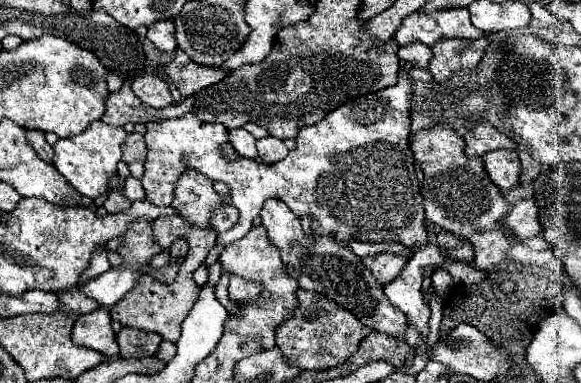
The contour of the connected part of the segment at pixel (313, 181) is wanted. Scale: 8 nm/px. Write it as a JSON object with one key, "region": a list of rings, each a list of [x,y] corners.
{"region":[[[400,76],[398,82],[396,82],[394,86],[388,86],[386,90],[378,90],[378,92],[374,92],[374,94],[360,96],[360,98],[356,98],[356,100],[352,100],[352,102],[346,102],[346,104],[338,106],[336,110],[332,110],[330,114],[326,114],[326,118],[322,118],[320,122],[316,122],[316,124],[312,124],[312,126],[302,126],[300,132],[298,132],[298,136],[296,136],[296,148],[294,148],[284,160],[280,160],[280,162],[276,162],[276,164],[270,164],[270,166],[266,166],[266,164],[262,164],[262,162],[256,162],[256,160],[248,160],[248,158],[236,158],[234,162],[232,162],[232,160],[226,160],[224,154],[222,154],[222,144],[228,142],[228,130],[226,130],[222,124],[206,124],[206,122],[200,122],[194,114],[186,114],[186,116],[176,118],[176,120],[147,123],[144,140],[146,140],[148,152],[146,152],[144,178],[142,178],[142,182],[144,182],[144,192],[146,192],[144,200],[152,202],[154,206],[170,206],[170,204],[172,204],[172,198],[174,198],[174,188],[176,188],[178,174],[182,174],[184,170],[190,170],[190,168],[192,168],[192,170],[204,174],[206,178],[210,178],[212,182],[224,182],[224,184],[230,188],[230,200],[232,200],[232,204],[234,204],[234,206],[238,208],[238,212],[240,212],[238,224],[234,224],[234,228],[226,230],[224,234],[218,234],[216,244],[228,246],[230,242],[240,240],[240,238],[252,228],[254,218],[260,216],[260,208],[262,208],[264,200],[268,200],[268,198],[278,198],[278,200],[286,202],[286,206],[290,206],[290,208],[296,212],[296,216],[308,214],[310,218],[314,218],[314,226],[316,226],[314,232],[316,232],[318,236],[334,236],[334,238],[338,240],[338,244],[348,244],[348,240],[360,240],[360,242],[384,242],[384,240],[388,240],[388,242],[400,242],[400,244],[404,244],[404,246],[408,246],[408,248],[412,248],[412,250],[418,248],[418,250],[414,252],[414,256],[406,262],[406,266],[402,268],[402,272],[400,272],[394,280],[390,280],[390,282],[384,284],[384,294],[388,296],[388,300],[390,300],[396,308],[400,308],[400,310],[406,314],[408,322],[410,322],[412,326],[416,326],[416,328],[420,330],[420,334],[426,338],[426,336],[428,336],[430,308],[428,308],[428,302],[426,302],[426,298],[424,298],[424,294],[422,294],[422,278],[424,278],[424,272],[426,272],[426,270],[436,270],[436,268],[440,268],[442,264],[450,262],[450,258],[444,258],[444,256],[440,254],[440,250],[438,250],[434,244],[422,246],[422,240],[426,240],[426,226],[424,226],[424,218],[426,218],[426,216],[424,216],[422,194],[420,194],[418,180],[416,180],[416,170],[414,170],[414,156],[412,156],[412,150],[410,150],[410,144],[408,144],[408,136],[410,136],[410,92],[412,92],[410,82],[408,82],[404,76]]]}

